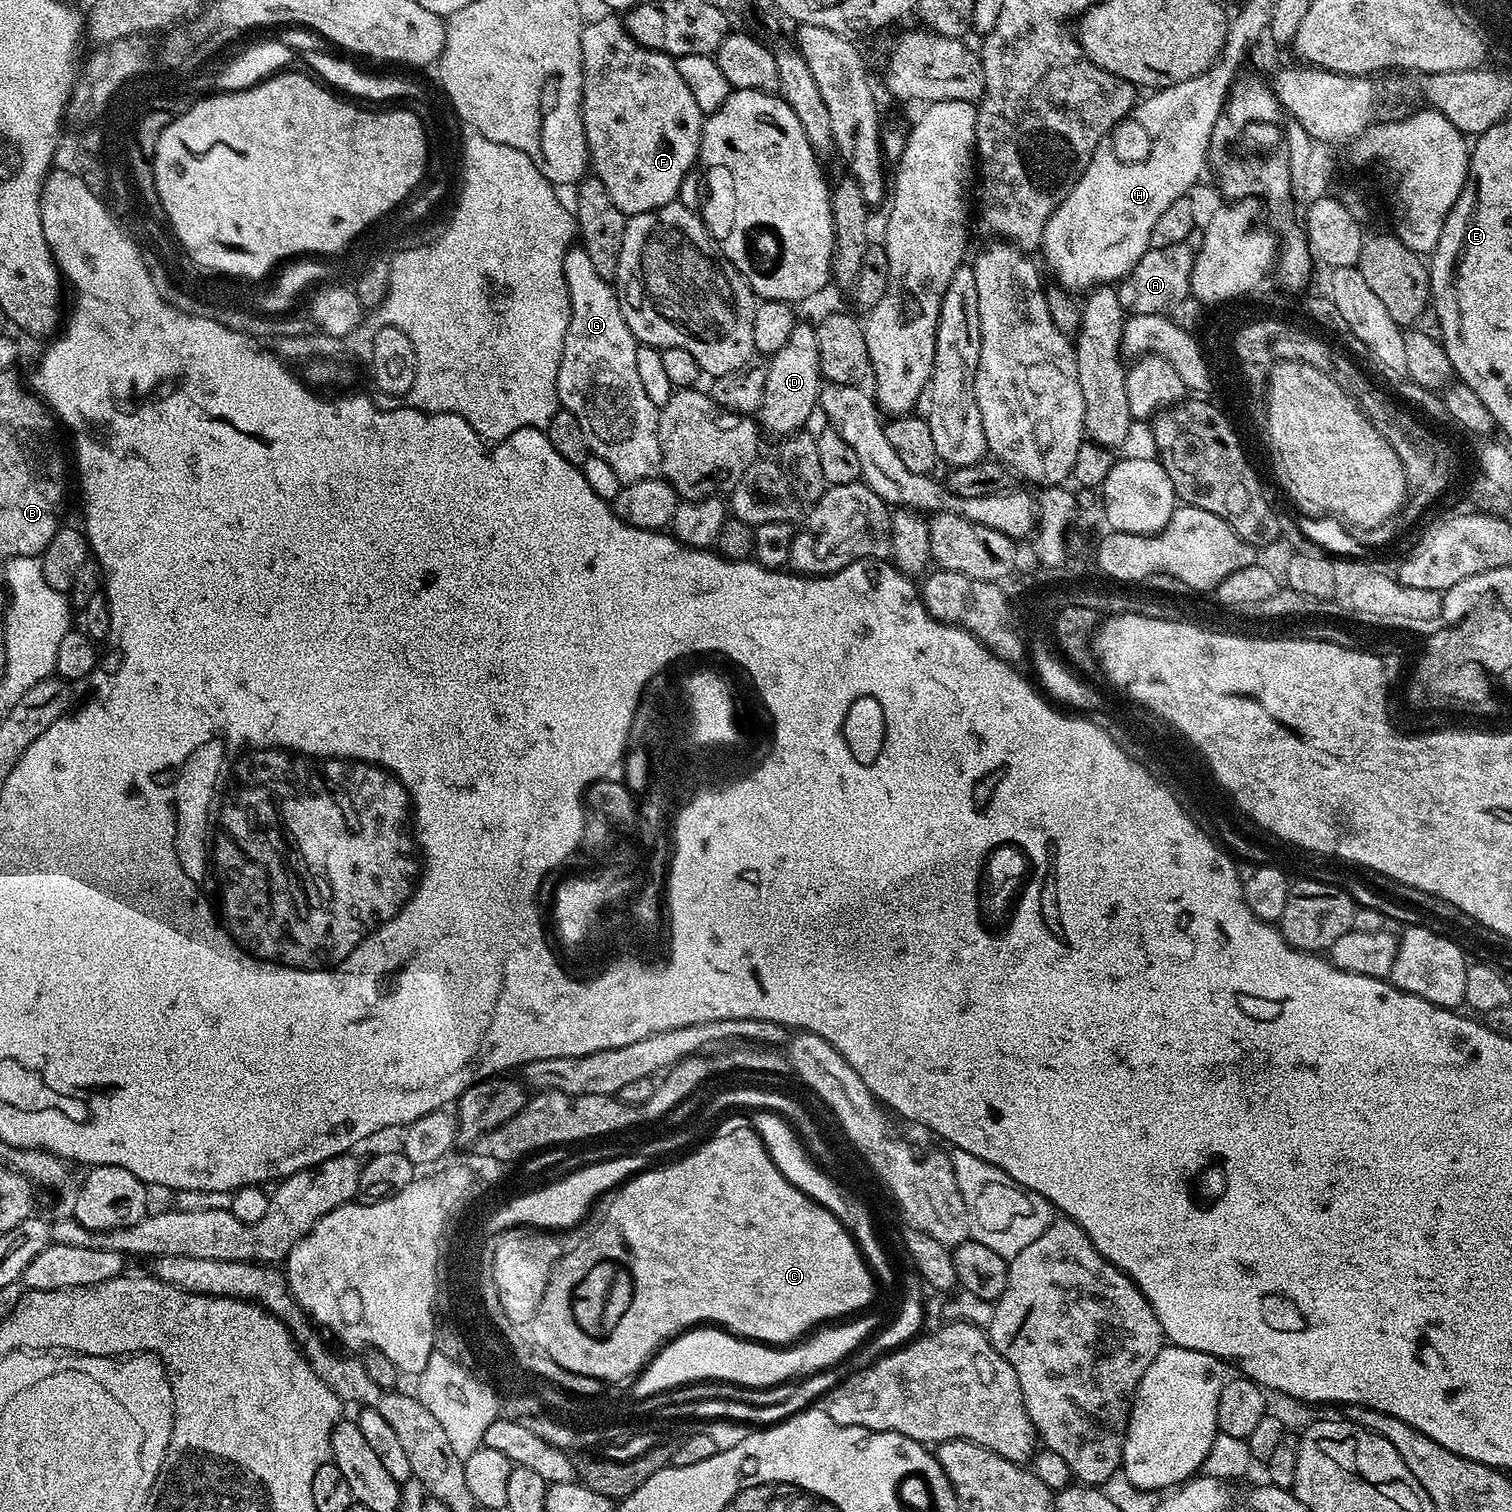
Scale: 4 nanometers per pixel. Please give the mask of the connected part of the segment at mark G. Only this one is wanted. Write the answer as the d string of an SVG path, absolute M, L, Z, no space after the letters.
M573 246L564 255L564 277L570 302L570 322L562 346L562 362L558 366L558 398L563 411L574 414L586 434L588 451L602 458L614 469L614 474L624 484L633 484L657 475L660 471L660 447L658 446L658 418L660 413L646 395L638 378L635 334L622 318L616 289L594 271L594 265L583 246Z

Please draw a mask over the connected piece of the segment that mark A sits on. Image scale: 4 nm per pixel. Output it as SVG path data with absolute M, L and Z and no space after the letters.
M1197 230L1186 238L1182 238L1182 242L1174 242L1174 246L1149 247L1148 252L1142 254L1134 270L1130 270L1130 274L1118 284L1120 301L1128 316L1138 314L1163 316L1171 313L1173 311L1171 308L1178 307L1184 299L1186 301L1189 299L1192 291L1190 278L1203 237L1203 231Z

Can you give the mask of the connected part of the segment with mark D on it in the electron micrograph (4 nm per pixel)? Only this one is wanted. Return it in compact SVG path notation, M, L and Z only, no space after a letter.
M798 322L790 330L786 346L778 350L767 361L766 390L762 394L762 406L758 413L758 424L765 433L775 438L791 436L803 429L804 424L816 412L822 387L820 359L818 358L818 334L810 323Z

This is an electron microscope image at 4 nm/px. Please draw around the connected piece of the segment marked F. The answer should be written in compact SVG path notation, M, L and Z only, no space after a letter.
M612 14L604 15L608 16L583 25L582 122L591 171L600 179L602 186L606 186L614 206L618 206L627 218L658 210L679 197L676 195L692 163L697 163L706 116L698 110L698 102L694 102L690 86L686 86L682 74L678 74L673 57L638 43L623 19Z

